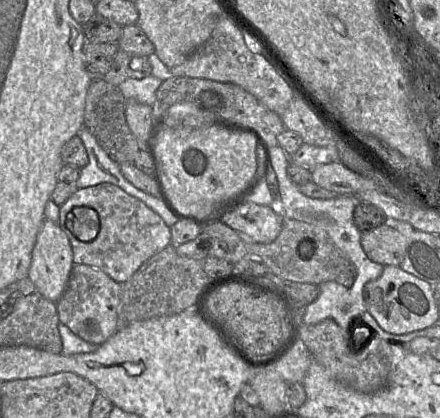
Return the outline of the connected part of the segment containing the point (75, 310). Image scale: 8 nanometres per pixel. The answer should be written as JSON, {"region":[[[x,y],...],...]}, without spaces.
{"region":[[[74,264],[67,287],[56,303],[60,322],[81,339],[101,345],[117,331],[122,284],[90,265]]]}

